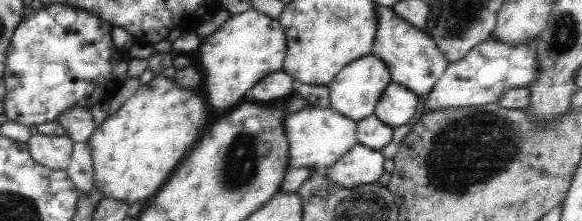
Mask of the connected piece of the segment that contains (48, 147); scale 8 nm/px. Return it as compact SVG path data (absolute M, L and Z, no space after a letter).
M34 134L27 141L31 157L40 165L52 170L64 170L70 164L74 146L67 135Z

